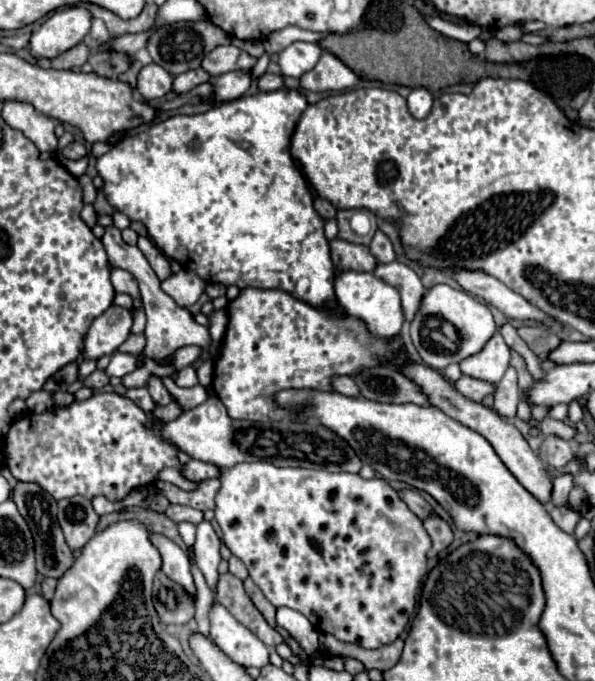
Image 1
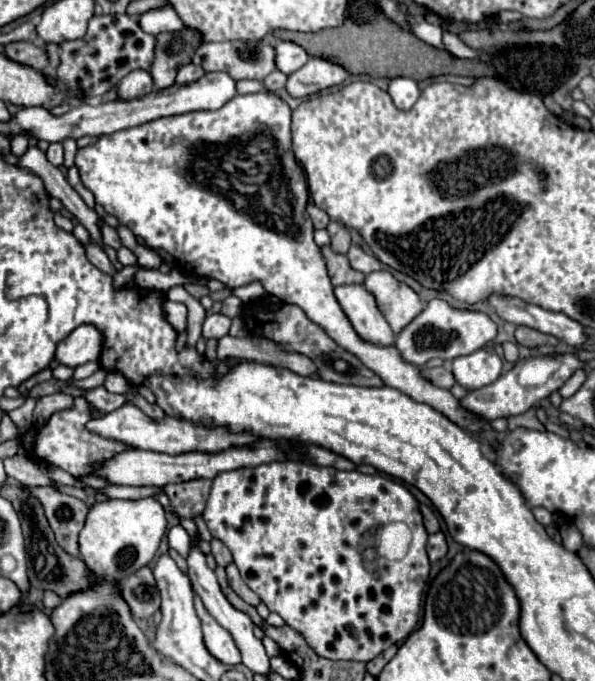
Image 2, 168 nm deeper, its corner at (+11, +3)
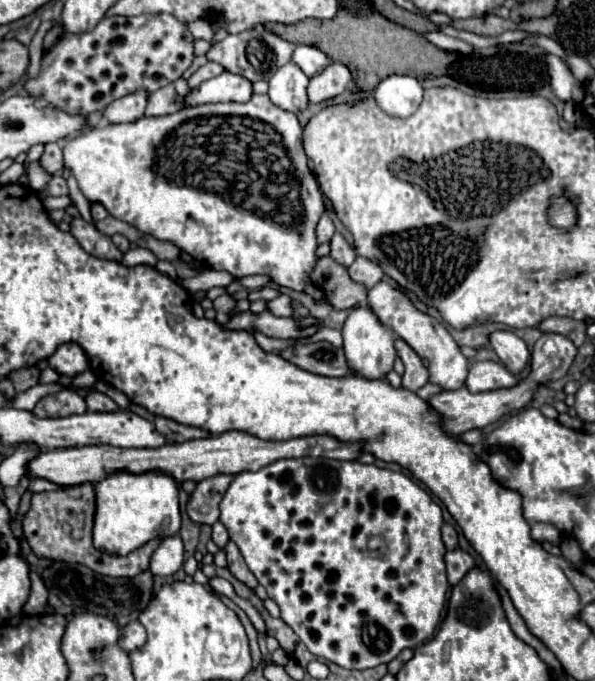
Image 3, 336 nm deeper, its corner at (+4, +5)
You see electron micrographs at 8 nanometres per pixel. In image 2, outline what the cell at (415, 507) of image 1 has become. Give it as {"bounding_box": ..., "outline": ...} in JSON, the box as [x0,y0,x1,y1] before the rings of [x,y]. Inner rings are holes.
{"bounding_box":[419,505,439,533],"outline":[[[419,505],[419,511],[421,511],[421,515],[423,515],[425,529],[427,529],[429,533],[435,533],[435,531],[439,531],[439,521],[437,521],[437,517],[433,515],[433,511],[431,511],[427,505]]]}

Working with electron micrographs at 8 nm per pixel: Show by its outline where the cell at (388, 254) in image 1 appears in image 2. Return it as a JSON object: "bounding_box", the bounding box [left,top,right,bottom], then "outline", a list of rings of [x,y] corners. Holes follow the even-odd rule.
{"bounding_box":[347,245,383,273],"outline":[[[351,245],[351,249],[347,251],[347,259],[351,261],[351,267],[361,273],[371,273],[371,271],[383,269],[383,263],[375,255],[365,253],[361,249],[361,245]]]}

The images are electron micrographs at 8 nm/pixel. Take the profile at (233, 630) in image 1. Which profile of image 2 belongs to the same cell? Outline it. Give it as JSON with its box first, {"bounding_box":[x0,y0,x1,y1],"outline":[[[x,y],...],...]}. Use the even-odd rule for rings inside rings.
{"bounding_box":[195,597,241,665],"outline":[[[195,597],[195,611],[203,625],[203,637],[207,649],[225,665],[239,665],[241,663],[241,651],[237,651],[237,645],[233,643],[233,637],[229,631],[225,631],[203,607],[201,599]]]}

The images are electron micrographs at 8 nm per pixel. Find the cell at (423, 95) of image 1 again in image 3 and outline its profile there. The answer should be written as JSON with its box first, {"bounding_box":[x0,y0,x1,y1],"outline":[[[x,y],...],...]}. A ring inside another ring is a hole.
{"bounding_box":[374,75,422,117],"outline":[[[390,75],[374,93],[380,109],[392,117],[410,117],[422,101],[422,85],[408,75]]]}

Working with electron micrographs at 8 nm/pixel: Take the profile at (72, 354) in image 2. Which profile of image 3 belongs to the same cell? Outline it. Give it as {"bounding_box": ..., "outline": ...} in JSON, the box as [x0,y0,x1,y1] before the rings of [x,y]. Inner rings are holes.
{"bounding_box":[48,343,88,377],"outline":[[[66,343],[66,345],[60,345],[52,357],[48,357],[48,365],[60,375],[74,377],[88,369],[88,357],[84,355],[80,345]]]}

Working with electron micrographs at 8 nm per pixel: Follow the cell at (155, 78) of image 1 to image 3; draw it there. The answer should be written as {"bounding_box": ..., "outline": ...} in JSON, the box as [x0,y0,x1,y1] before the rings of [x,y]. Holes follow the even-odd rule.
{"bounding_box":[102,91,148,125],"outline":[[[142,91],[130,93],[130,95],[126,95],[126,97],[120,97],[120,99],[112,101],[112,103],[102,111],[102,117],[104,117],[108,123],[112,123],[112,125],[138,121],[140,117],[144,117],[146,101],[148,101],[148,95],[146,95],[146,93],[142,93]]]}

